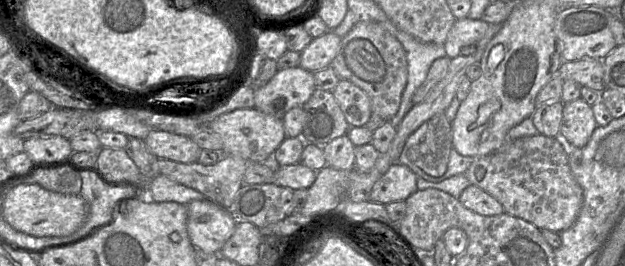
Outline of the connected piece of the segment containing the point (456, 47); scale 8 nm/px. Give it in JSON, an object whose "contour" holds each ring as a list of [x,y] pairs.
{"contour":[[[457,19],[451,27],[444,48],[446,56],[451,60],[461,55],[464,47],[477,45],[488,30],[489,24],[481,19]]]}

